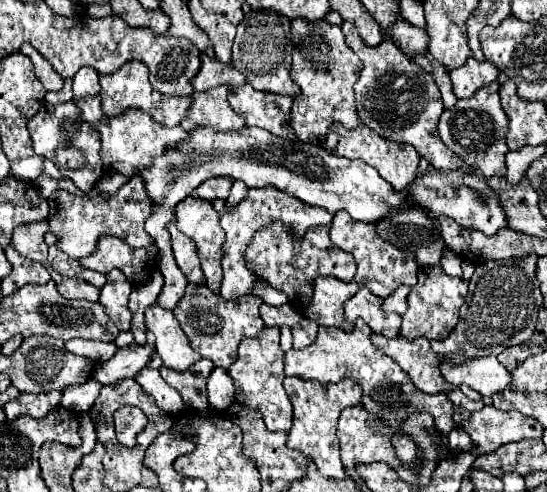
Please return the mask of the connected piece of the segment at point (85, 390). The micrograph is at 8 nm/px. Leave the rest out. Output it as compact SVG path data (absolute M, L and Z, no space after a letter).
M91 377L83 385L71 385L71 387L63 389L63 397L61 397L59 405L69 409L69 411L77 411L77 413L89 411L91 405L95 403L99 391L101 391L101 385L95 383L93 377Z

